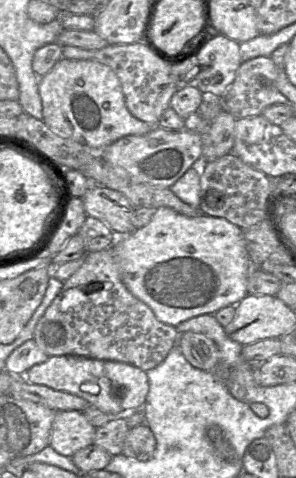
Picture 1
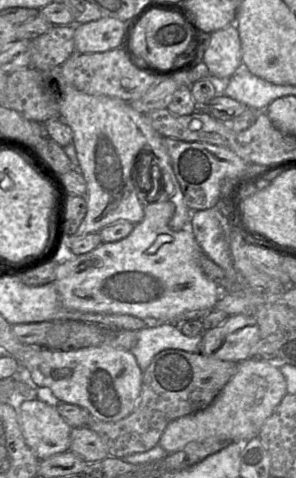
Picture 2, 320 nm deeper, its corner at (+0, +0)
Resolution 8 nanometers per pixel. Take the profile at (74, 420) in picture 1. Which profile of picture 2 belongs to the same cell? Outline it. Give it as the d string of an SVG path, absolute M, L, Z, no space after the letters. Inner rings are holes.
M45 397L17 401L18 422L25 442L33 454L39 459L70 450L72 427L61 417L56 405L46 402Z

